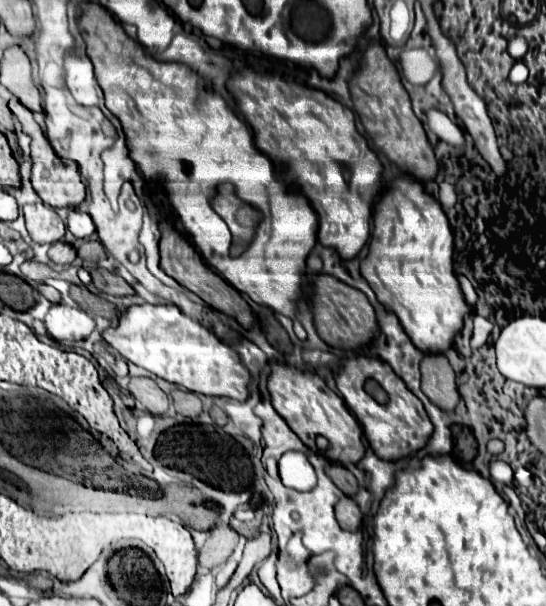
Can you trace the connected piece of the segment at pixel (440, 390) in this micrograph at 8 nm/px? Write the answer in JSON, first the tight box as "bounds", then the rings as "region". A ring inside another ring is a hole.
{"bounds":[422,356,460,412],"region":[[[424,356],[422,360],[422,392],[444,412],[454,412],[460,400],[456,390],[456,374],[446,356]]]}

